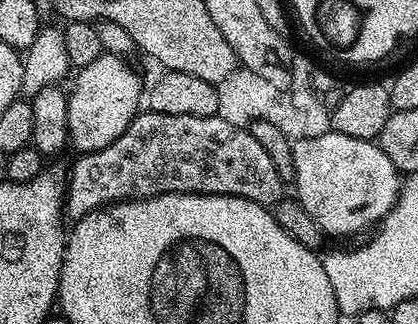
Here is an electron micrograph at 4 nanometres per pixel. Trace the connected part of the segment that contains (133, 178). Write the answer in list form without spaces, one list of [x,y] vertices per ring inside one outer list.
[[[146,109],[134,116],[126,132],[116,137],[112,145],[99,151],[87,151],[77,158],[64,191],[64,211],[74,221],[112,203],[177,191],[190,191],[193,195],[235,195],[263,205],[273,205],[284,195],[284,181],[280,173],[276,173],[276,165],[272,165],[268,153],[264,153],[264,148],[256,142],[256,137],[252,137],[246,127],[237,127],[219,114],[208,117],[165,115]]]

